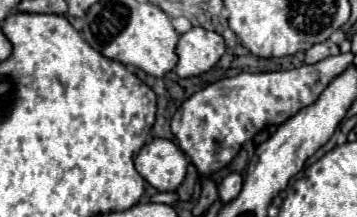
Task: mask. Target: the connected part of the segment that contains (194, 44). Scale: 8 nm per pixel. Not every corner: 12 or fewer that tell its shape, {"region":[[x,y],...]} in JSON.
{"region":[[204,28],[180,36],[176,74],[208,72],[224,54],[224,38]]}

